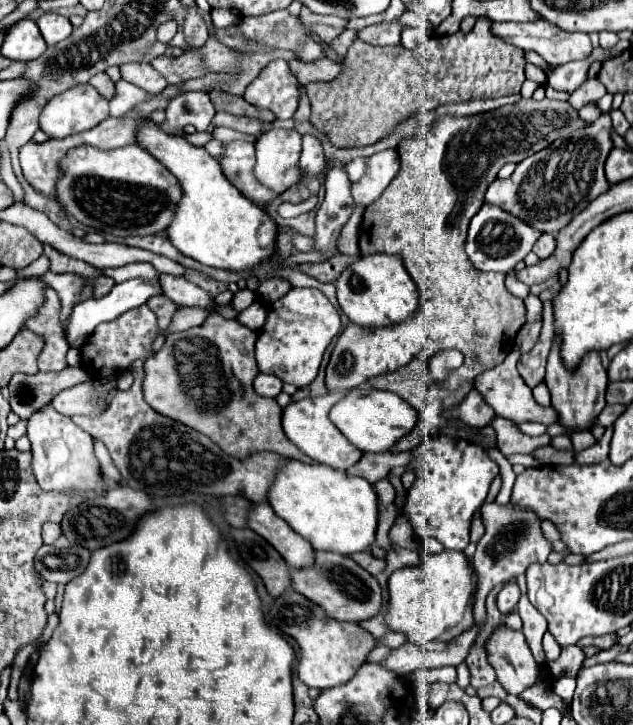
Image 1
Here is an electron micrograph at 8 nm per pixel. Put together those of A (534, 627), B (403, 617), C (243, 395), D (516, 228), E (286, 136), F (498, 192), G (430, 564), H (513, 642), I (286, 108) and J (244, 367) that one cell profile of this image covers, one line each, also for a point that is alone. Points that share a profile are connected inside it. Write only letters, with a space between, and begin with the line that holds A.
A
B G
C J
D
E
F
H
I

